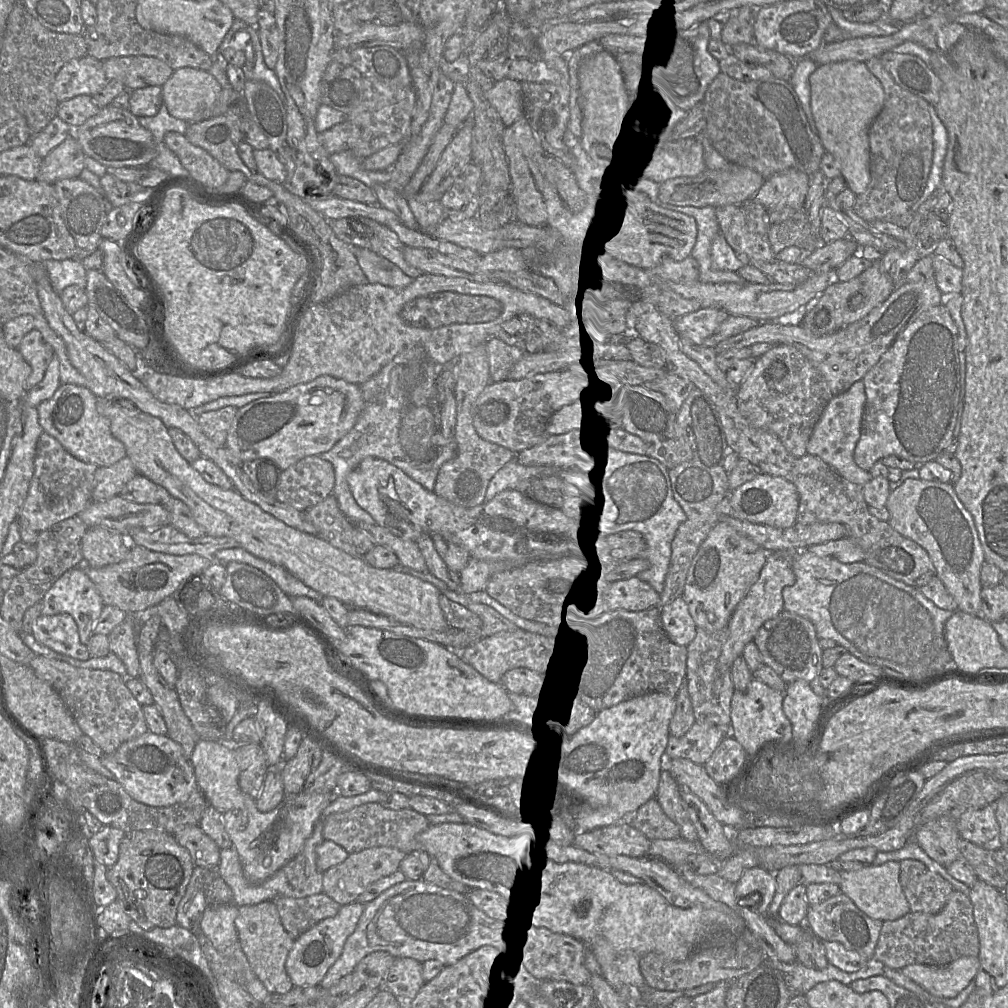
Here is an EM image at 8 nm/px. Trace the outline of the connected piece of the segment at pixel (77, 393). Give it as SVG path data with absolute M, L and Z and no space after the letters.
M61 384L50 399L38 405L38 421L76 459L98 467L112 466L126 456L126 449L112 435L109 419L98 413L97 400L85 386Z

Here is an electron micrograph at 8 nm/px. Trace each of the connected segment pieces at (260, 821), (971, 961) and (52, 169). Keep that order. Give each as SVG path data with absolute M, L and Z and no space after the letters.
M199 740L190 757L198 789L221 816L224 828L228 833L233 847L237 850L243 873L250 883L259 883L270 877L277 870L293 859L302 849L307 838L312 834L316 821L322 811L329 805L336 793L308 793L297 795L285 794L285 799L272 811L260 812L256 807L256 800L243 793L238 784L239 766L232 746L226 742Z
M964 956L942 966L911 964L901 968L900 971L930 994L942 998L954 998L965 989L971 981L975 981L979 968L980 963L978 956Z
M71 135L55 147L51 152L49 152L44 159L42 159L36 180L54 184L56 181L61 179L77 178L85 168L85 157L86 155L77 139L74 135Z

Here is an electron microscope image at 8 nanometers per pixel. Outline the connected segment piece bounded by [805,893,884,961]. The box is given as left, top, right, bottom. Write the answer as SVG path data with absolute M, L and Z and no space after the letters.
M839 893L819 904L809 906L805 926L822 942L838 942L869 961L873 959L883 922L868 917L848 896Z

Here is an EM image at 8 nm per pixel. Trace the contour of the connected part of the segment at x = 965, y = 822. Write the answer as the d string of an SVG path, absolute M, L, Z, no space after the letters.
M995 804L963 813L957 820L957 830L960 838L986 850L1001 848Z

